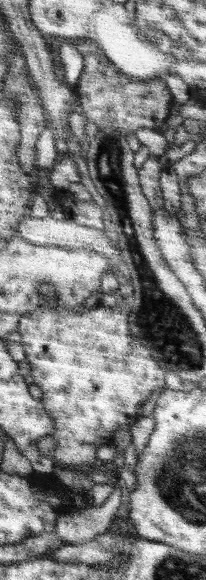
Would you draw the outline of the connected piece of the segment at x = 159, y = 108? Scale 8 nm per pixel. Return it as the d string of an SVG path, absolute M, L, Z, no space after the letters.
M78 39L74 43L84 58L84 70L80 74L76 90L79 95L80 110L86 121L95 123L98 129L114 128L124 137L128 132L134 133L140 128L157 131L165 128L174 101L164 79L154 78L147 82L136 80L113 66L102 48L92 40Z

